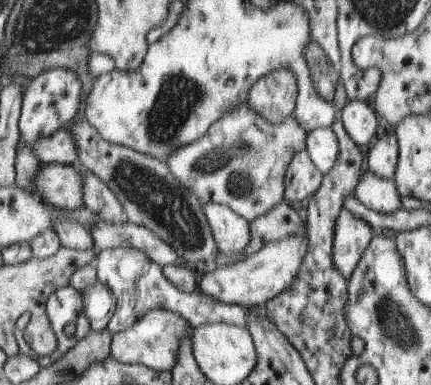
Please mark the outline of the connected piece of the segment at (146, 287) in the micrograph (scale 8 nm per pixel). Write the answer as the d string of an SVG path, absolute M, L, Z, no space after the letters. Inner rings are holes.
M133 247L101 249L98 251L94 264L98 280L103 285L107 285L115 293L115 297L118 298L117 311L113 312L113 317L106 327L113 334L131 327L153 309L167 309L181 314L194 327L197 327L199 323L226 323L243 326L247 325L251 314L255 314L255 320L265 318L265 320L274 323L271 321L271 317L267 315L267 307L264 304L253 306L253 309L251 309L251 306L223 303L201 293L201 291L189 293L180 290L167 278L166 273L163 272L163 265L150 258L143 251ZM253 310L255 310L255 313L253 313Z

